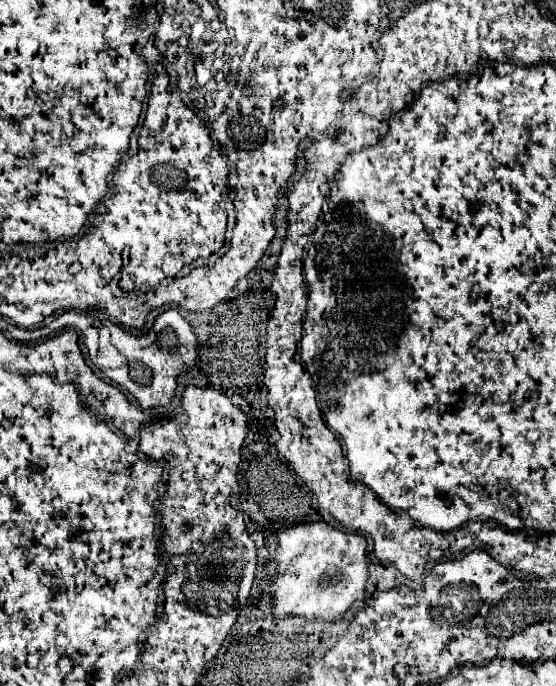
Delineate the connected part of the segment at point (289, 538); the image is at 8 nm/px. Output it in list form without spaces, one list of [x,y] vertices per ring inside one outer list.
[[[327,512],[323,520],[285,528],[277,538],[277,580],[271,584],[275,618],[299,616],[307,622],[335,622],[351,608],[353,602],[365,598],[365,582],[369,578],[365,560],[366,535],[361,536],[355,530],[343,528]]]

